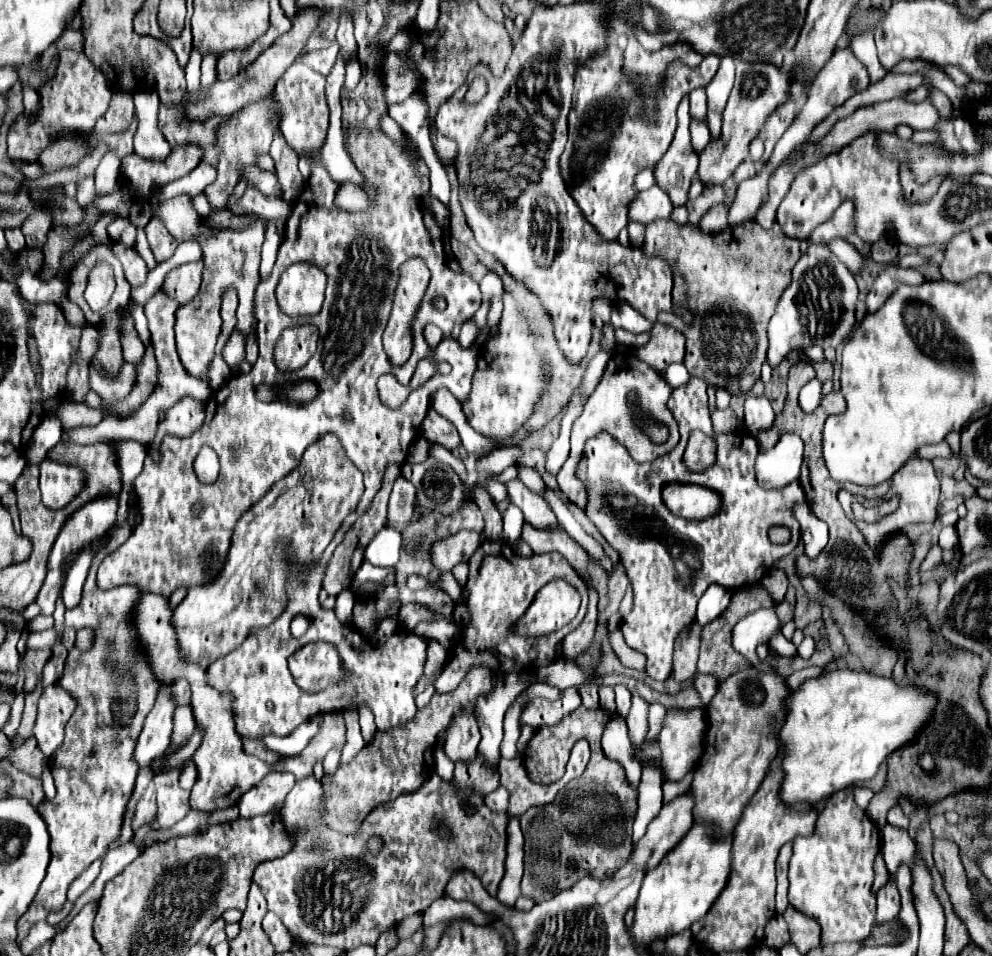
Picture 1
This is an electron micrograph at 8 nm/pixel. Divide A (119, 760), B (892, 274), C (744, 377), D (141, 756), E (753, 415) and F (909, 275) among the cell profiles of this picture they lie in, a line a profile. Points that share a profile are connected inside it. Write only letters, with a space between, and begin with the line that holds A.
A
B F
C
D
E

